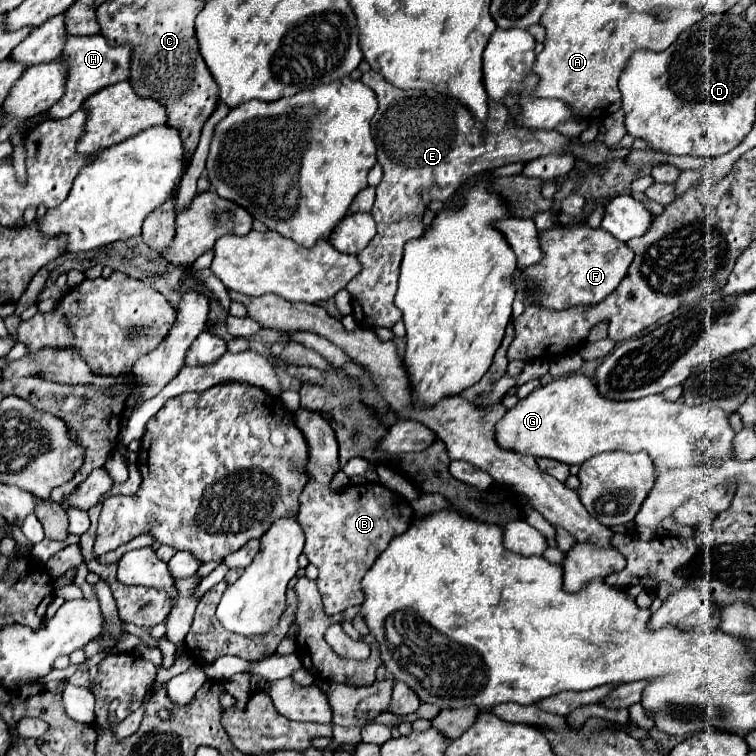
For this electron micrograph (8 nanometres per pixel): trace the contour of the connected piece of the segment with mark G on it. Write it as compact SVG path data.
M583 374L559 378L541 386L525 400L511 408L505 420L495 426L497 440L505 448L537 458L553 458L565 464L583 464L595 454L623 450L645 450L655 470L677 468L685 462L701 464L703 460L731 460L735 430L729 424L729 414L707 404L687 406L683 400L669 402L661 394L639 400L607 400L599 394L595 382Z

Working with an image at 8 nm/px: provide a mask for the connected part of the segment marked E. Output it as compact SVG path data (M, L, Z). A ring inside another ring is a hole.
M369 70L361 76L361 82L369 86L379 100L379 110L373 116L373 138L377 144L377 162L383 166L383 180L377 186L377 200L373 204L373 218L377 222L377 236L369 242L365 250L357 254L357 260L361 264L361 272L347 284L347 292L351 294L353 304L353 316L361 328L377 328L385 326L391 328L397 320L401 320L401 310L395 308L393 296L397 292L397 276L399 276L399 264L403 256L403 244L411 238L419 238L425 230L421 218L423 210L431 200L447 202L457 188L471 178L473 174L493 170L511 162L531 162L539 156L547 154L565 154L571 152L573 144L577 140L563 136L561 132L527 132L523 128L511 128L507 124L507 108L503 104L495 104L489 100L491 108L491 124L477 122L465 106L461 106L457 100L431 92L431 90L399 90L391 86L379 72Z

